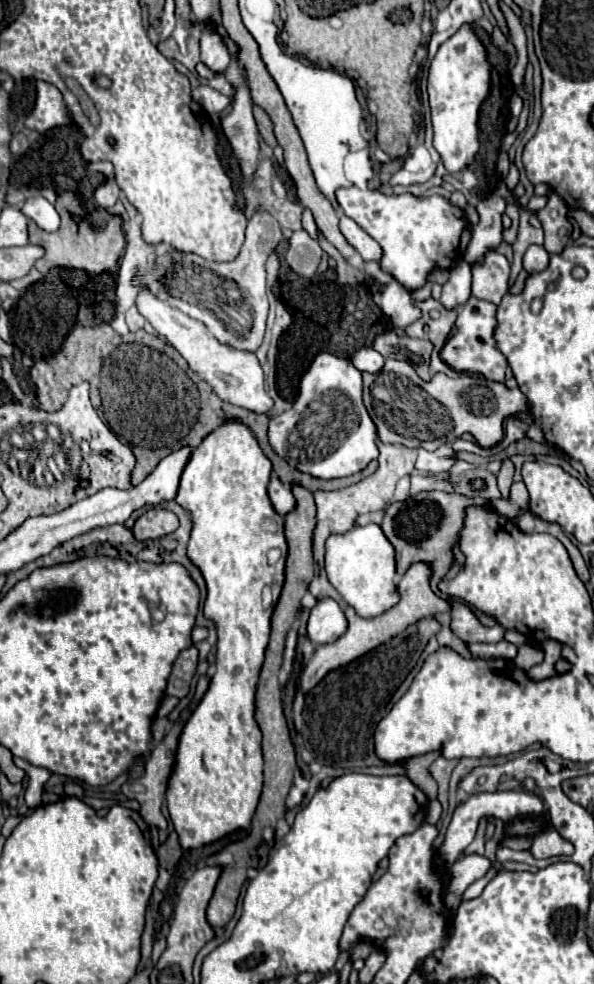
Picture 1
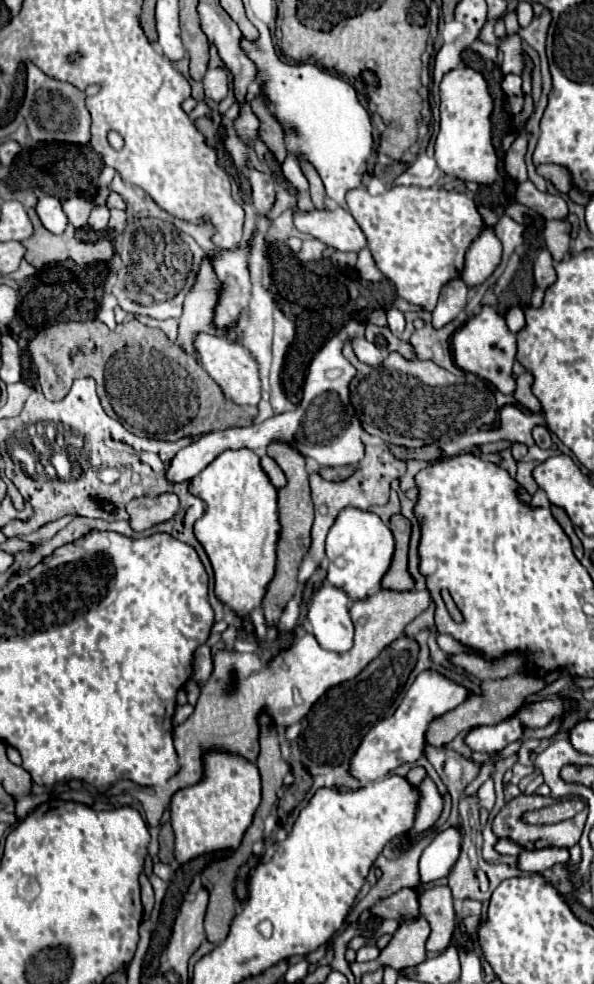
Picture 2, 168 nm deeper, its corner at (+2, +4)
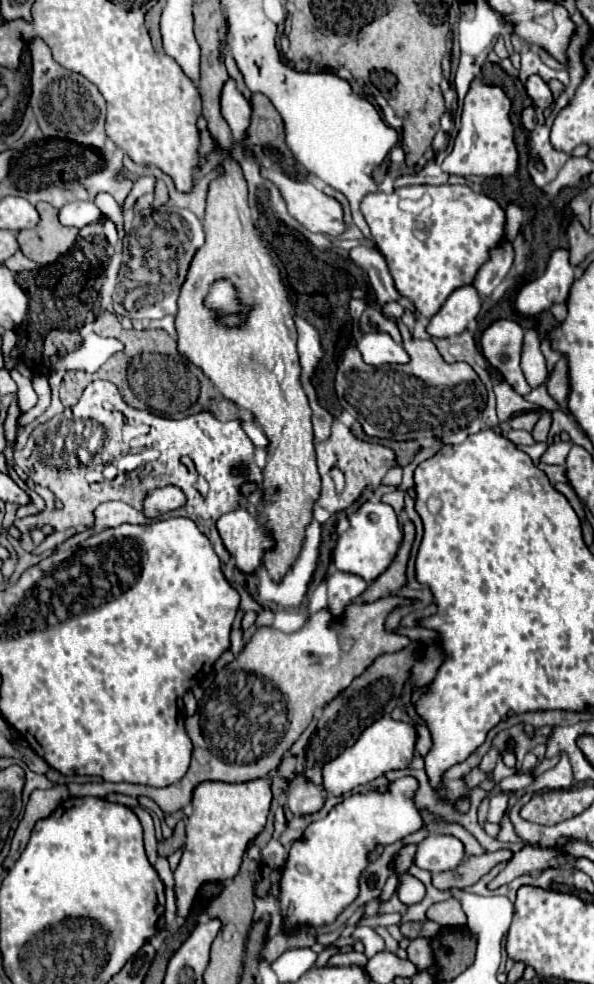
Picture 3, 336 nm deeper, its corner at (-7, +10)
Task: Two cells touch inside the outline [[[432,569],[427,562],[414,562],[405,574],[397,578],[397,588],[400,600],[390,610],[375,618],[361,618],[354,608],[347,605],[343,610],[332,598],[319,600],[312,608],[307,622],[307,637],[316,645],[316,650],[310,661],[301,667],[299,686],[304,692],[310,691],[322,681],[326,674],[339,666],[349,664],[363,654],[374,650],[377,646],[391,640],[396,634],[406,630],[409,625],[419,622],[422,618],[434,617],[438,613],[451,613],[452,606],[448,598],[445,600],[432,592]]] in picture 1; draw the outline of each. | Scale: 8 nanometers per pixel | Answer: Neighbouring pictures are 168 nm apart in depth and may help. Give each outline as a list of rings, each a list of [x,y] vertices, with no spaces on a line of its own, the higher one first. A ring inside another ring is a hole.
[[[414,562],[405,574],[397,578],[397,588],[400,594],[400,600],[392,606],[390,610],[384,612],[375,618],[361,618],[355,613],[354,608],[347,605],[344,610],[344,615],[347,620],[347,628],[345,633],[340,636],[335,642],[326,643],[325,645],[316,645],[316,650],[310,661],[301,667],[299,674],[299,686],[304,692],[310,691],[314,686],[322,681],[326,674],[339,666],[349,664],[363,654],[374,650],[377,646],[384,644],[391,640],[396,634],[406,630],[409,625],[419,622],[422,618],[434,617],[438,613],[451,613],[452,606],[448,598],[445,600],[440,598],[432,592],[431,581],[432,569],[431,565],[427,562]]]
[[[332,598],[319,600],[307,622],[307,637],[315,645],[335,642],[347,628],[344,610]]]

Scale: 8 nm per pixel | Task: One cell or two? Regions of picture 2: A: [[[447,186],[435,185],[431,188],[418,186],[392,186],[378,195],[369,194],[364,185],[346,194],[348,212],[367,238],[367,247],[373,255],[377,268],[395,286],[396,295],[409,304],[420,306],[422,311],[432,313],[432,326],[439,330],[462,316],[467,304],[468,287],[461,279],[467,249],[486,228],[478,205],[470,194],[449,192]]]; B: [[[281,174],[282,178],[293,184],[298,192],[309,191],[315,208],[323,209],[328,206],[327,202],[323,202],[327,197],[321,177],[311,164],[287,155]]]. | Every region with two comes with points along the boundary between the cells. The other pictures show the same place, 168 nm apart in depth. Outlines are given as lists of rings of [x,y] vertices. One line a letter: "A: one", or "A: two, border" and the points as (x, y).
A: two, border (460, 278), (453, 278), (442, 287), (432, 312)
B: two, border (300, 161), (299, 167), (307, 179), (309, 191)

